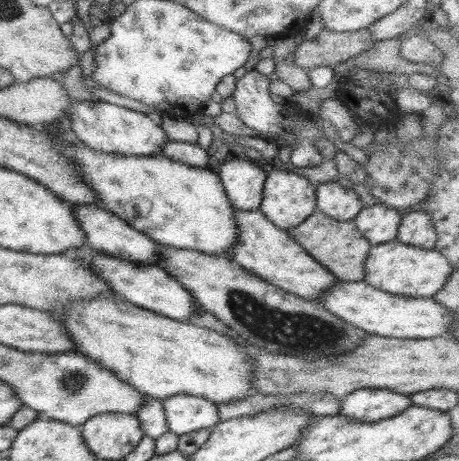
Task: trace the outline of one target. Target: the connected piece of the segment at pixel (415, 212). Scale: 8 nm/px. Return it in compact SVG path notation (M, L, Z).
M417 208L404 211L396 239L416 248L434 249L437 234L432 217Z

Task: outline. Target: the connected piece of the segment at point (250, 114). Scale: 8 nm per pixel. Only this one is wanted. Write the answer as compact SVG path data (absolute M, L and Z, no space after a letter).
M255 68L246 71L245 75L237 78L236 88L233 94L235 101L235 116L240 118L248 128L255 130L268 136L270 140L274 140L277 146L290 146L292 148L290 156L290 165L298 167L314 167L324 161L318 149L316 149L316 140L324 140L326 135L324 131L320 131L318 122L324 120L320 114L312 114L302 110L296 103L288 102L278 104L272 100L270 95L270 83L273 77L264 76Z

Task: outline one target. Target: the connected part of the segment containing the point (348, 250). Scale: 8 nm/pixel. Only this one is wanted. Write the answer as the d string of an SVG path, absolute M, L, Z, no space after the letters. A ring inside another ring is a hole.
M322 212L310 214L302 224L289 228L288 235L304 248L305 252L312 255L322 266L326 267L340 281L364 281L366 276L366 256L372 245L362 232L356 228L354 220L336 220Z

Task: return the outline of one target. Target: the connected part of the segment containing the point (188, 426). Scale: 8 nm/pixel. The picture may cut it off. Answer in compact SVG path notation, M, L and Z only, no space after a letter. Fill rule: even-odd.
M174 394L161 400L170 432L184 435L196 430L212 429L218 422L216 403L190 396L190 394Z

